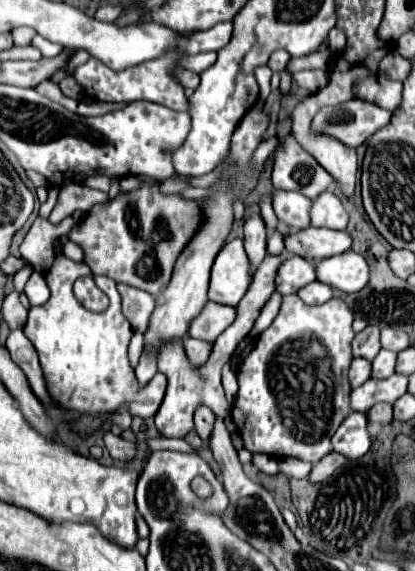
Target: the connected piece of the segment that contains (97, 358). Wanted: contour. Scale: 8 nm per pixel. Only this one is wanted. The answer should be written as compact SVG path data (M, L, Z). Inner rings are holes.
M58 256L54 260L54 266L46 272L46 282L50 288L50 300L42 306L30 308L28 312L28 322L24 326L24 334L28 336L28 340L36 346L36 352L40 356L40 364L44 370L44 378L46 378L46 388L48 394L54 402L56 408L60 410L74 410L80 412L78 418L70 420L72 432L76 432L80 438L88 438L90 434L94 434L96 430L102 428L104 422L108 422L108 418L122 406L130 406L130 414L138 416L138 418L152 418L156 414L156 410L160 408L160 402L164 398L166 392L166 376L162 376L160 372L146 384L140 386L136 380L136 374L128 362L128 342L132 336L132 328L128 324L128 320L122 314L122 306L120 306L120 294L116 290L116 282L106 278L106 276L94 276L88 266L84 262L70 262L66 256ZM80 276L92 276L96 286L110 298L110 306L106 312L90 312L86 310L74 296L72 292L72 284L76 278Z

